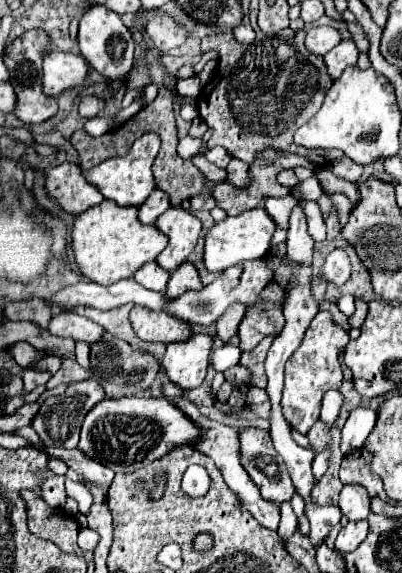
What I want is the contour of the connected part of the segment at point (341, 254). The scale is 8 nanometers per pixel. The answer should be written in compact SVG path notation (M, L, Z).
M335 249L329 253L325 267L323 267L323 277L325 281L333 281L337 285L343 285L351 275L351 265L349 265L349 257L343 249Z

